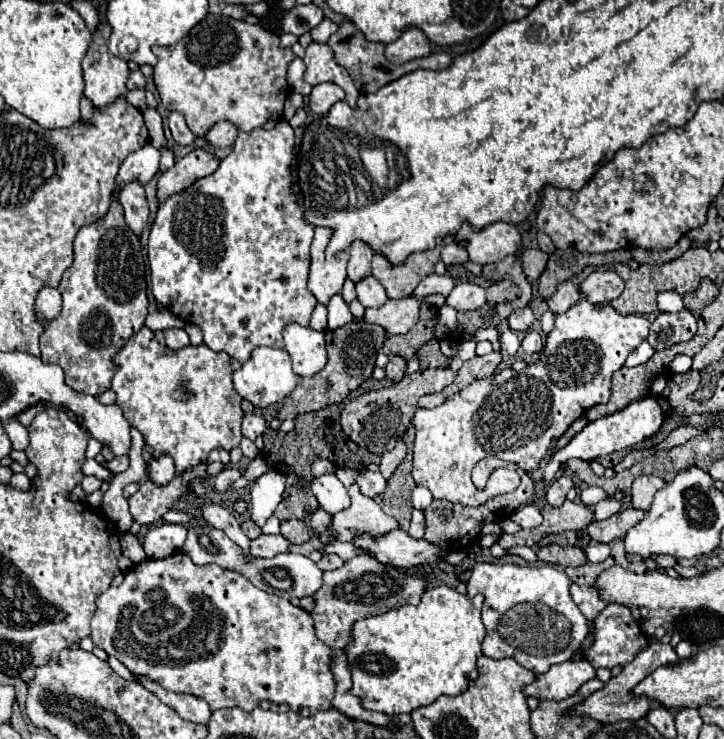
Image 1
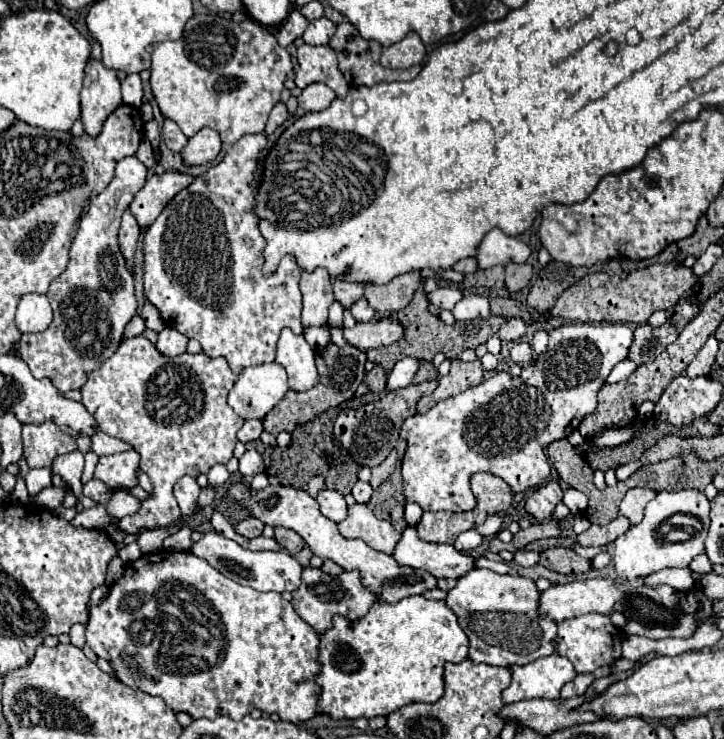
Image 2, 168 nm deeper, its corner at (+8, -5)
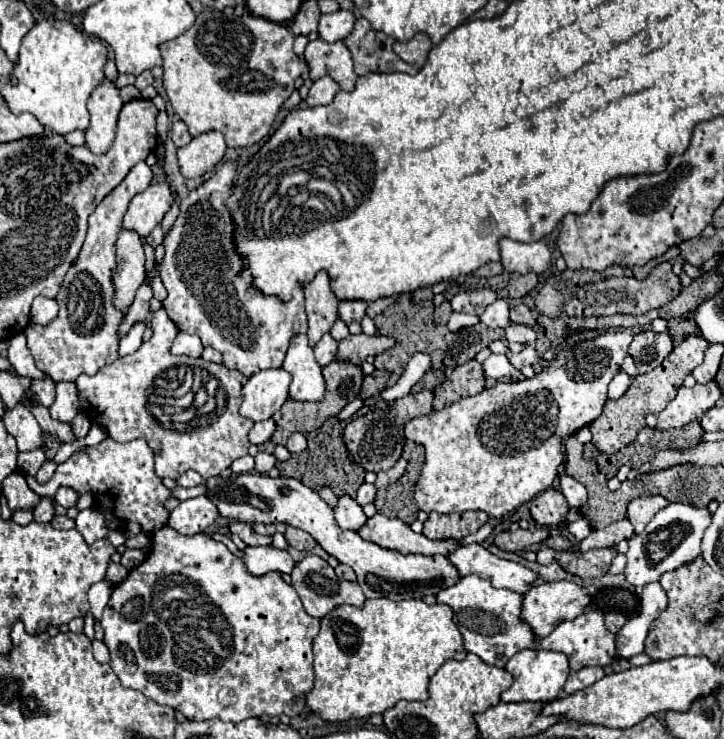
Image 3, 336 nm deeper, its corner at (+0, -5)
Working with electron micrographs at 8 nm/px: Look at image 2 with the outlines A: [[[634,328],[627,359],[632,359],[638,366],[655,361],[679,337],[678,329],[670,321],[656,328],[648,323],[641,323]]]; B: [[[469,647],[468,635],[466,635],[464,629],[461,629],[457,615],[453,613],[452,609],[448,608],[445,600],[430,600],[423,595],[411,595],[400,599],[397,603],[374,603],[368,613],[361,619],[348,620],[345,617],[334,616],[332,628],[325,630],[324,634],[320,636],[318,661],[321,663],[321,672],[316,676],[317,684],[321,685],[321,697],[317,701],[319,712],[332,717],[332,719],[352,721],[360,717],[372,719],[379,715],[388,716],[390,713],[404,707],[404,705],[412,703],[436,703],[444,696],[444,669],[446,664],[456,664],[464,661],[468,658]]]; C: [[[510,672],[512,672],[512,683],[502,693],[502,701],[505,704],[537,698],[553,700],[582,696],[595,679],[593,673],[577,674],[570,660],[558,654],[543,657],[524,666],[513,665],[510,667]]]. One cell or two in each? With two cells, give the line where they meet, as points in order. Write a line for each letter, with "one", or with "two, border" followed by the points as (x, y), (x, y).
A: one
B: one
C: two, border (576, 673), (560, 690), (561, 697)

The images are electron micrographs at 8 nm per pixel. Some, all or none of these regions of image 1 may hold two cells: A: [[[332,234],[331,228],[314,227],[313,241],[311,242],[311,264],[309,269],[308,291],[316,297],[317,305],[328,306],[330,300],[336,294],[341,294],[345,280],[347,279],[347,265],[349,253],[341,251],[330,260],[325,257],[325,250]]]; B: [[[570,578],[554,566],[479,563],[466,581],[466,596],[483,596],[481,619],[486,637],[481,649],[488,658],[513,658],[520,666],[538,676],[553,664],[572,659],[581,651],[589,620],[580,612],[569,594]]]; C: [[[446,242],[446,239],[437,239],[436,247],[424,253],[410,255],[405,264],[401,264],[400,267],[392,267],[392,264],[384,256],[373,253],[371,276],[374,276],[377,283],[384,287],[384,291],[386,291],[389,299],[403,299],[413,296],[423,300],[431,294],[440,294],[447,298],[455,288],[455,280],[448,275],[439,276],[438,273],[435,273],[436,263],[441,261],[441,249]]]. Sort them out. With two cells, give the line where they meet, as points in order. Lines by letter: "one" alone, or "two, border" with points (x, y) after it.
A: one
B: one
C: two, border (434, 273), (427, 275), (414, 288), (414, 296)

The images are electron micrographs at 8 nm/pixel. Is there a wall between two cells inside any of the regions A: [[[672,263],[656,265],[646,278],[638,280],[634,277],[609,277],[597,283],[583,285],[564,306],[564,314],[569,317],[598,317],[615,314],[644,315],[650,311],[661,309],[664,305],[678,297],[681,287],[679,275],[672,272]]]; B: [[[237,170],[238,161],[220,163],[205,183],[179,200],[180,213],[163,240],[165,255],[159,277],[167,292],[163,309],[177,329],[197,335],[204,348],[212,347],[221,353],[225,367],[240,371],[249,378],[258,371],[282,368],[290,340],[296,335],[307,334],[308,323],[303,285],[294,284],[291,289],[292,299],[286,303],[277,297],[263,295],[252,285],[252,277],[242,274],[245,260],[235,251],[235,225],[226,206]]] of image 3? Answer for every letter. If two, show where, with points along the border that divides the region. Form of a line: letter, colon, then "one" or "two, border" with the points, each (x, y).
A: one
B: one

